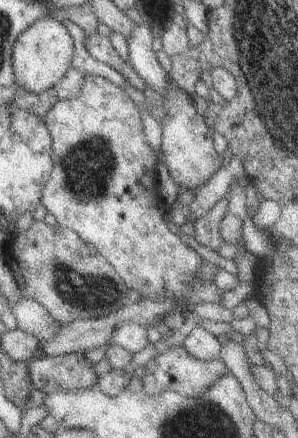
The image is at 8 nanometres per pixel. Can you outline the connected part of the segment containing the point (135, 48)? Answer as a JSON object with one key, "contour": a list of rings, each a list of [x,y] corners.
{"contour":[[[137,24],[131,32],[131,36],[126,38],[127,48],[129,48],[129,58],[126,62],[139,74],[145,84],[161,94],[169,90],[169,75],[159,64],[155,51],[151,47],[154,36],[147,24]]]}

